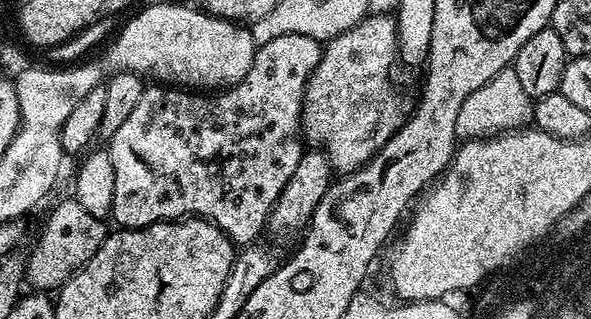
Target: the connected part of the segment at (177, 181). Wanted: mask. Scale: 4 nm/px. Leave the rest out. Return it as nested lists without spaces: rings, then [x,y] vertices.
[[[283,34],[283,38],[271,38],[271,42],[260,45],[251,62],[251,70],[238,84],[234,84],[216,94],[198,94],[193,90],[182,90],[177,86],[149,86],[139,98],[135,110],[131,110],[127,122],[115,130],[115,134],[108,137],[107,151],[111,158],[111,166],[115,170],[115,198],[111,220],[118,229],[142,228],[151,226],[160,220],[184,220],[186,218],[200,218],[210,220],[223,234],[228,236],[237,246],[248,246],[258,239],[257,236],[267,228],[267,221],[279,194],[283,194],[283,186],[291,179],[295,166],[299,166],[299,158],[303,151],[303,137],[301,135],[301,103],[305,97],[305,83],[321,57],[322,41],[307,38],[299,34]]]

